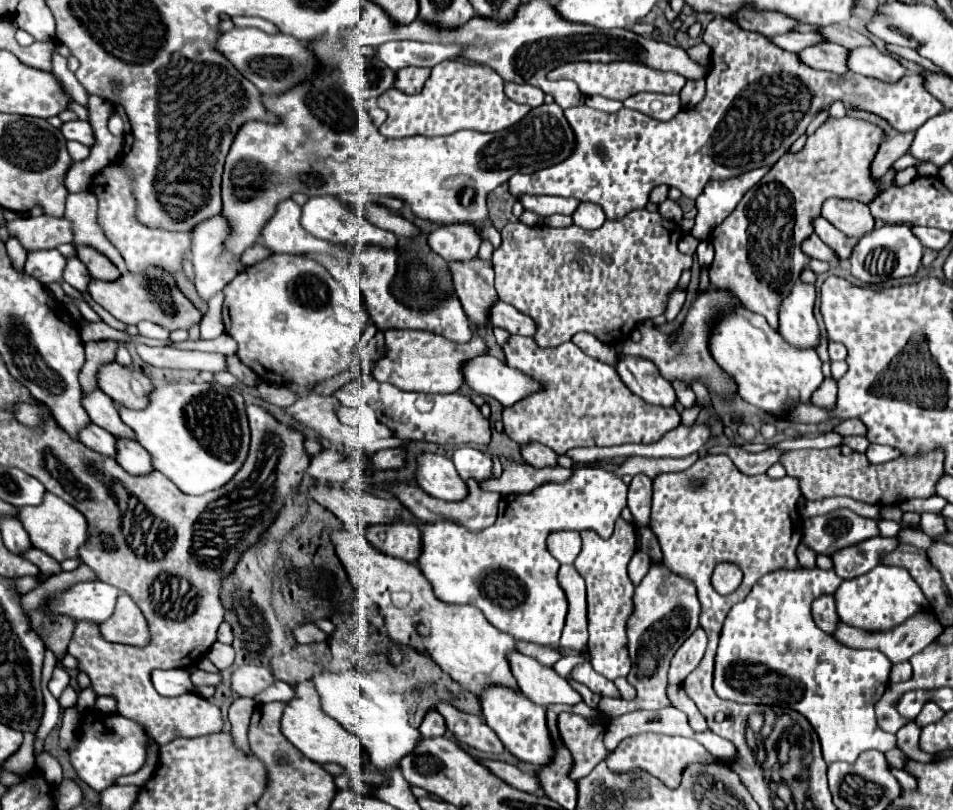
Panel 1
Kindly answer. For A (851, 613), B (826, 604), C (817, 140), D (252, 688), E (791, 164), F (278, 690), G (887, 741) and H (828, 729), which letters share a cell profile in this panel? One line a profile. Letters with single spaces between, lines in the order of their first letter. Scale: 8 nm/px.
A
B
C E
D
F
G H

